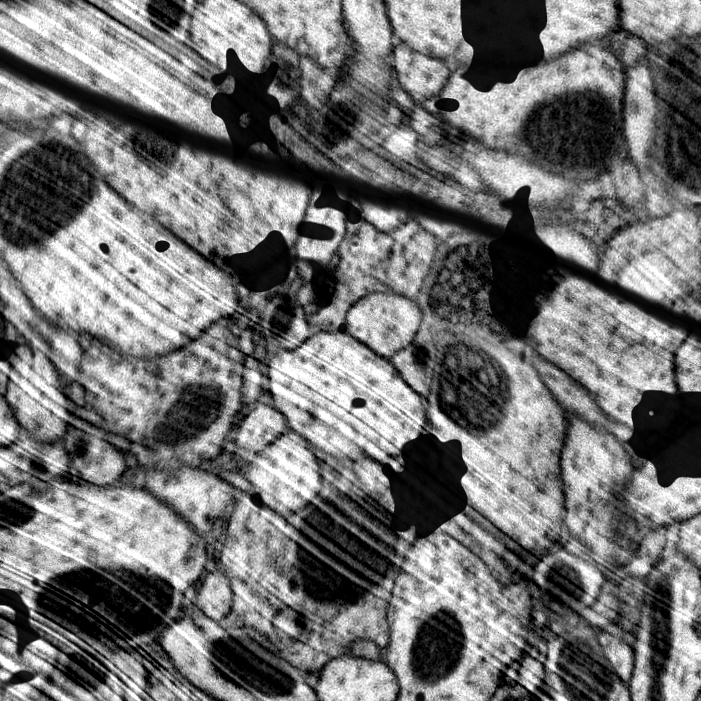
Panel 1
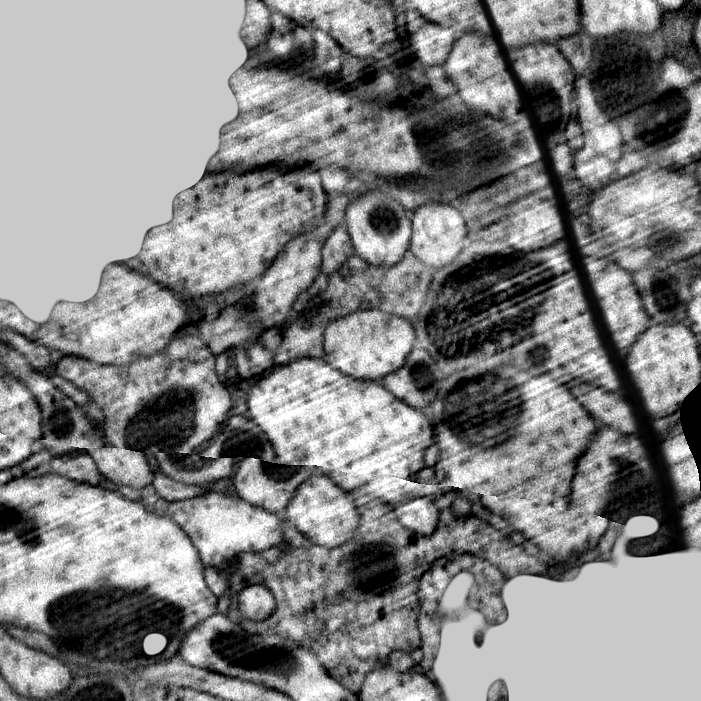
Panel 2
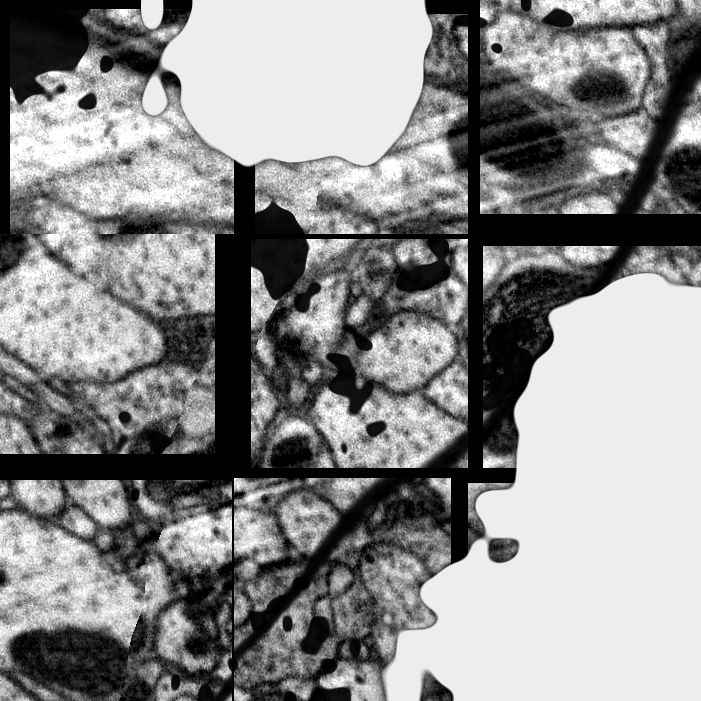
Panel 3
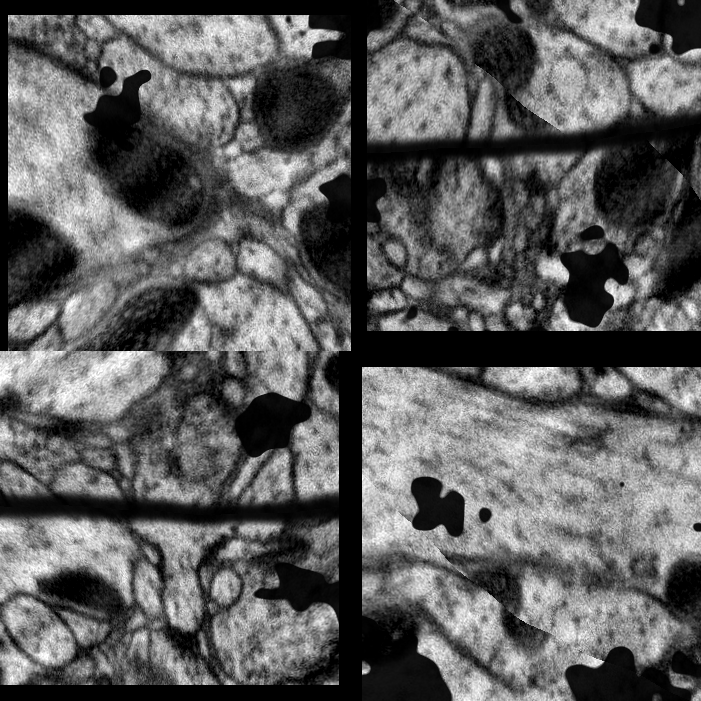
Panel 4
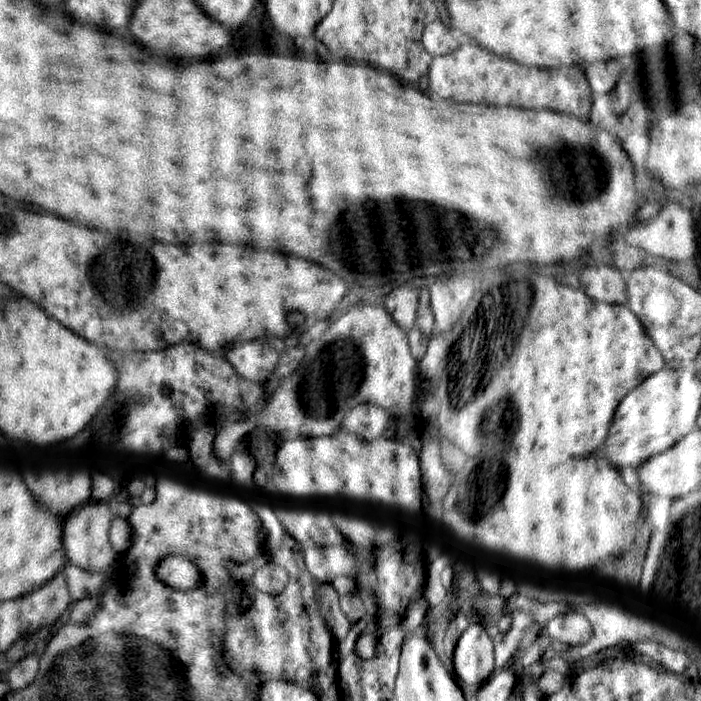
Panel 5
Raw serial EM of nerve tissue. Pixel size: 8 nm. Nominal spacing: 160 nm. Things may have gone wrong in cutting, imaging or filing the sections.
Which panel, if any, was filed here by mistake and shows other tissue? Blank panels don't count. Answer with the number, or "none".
none

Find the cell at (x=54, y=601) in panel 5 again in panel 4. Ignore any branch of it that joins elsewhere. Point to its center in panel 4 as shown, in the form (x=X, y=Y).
(x=87, y=632)

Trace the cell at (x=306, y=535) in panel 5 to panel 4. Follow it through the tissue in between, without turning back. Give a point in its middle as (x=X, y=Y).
(x=182, y=541)

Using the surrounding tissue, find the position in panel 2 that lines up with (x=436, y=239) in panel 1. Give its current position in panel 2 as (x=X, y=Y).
(x=434, y=258)

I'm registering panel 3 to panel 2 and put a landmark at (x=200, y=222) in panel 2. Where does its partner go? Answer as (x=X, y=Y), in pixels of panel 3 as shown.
(x=193, y=238)

